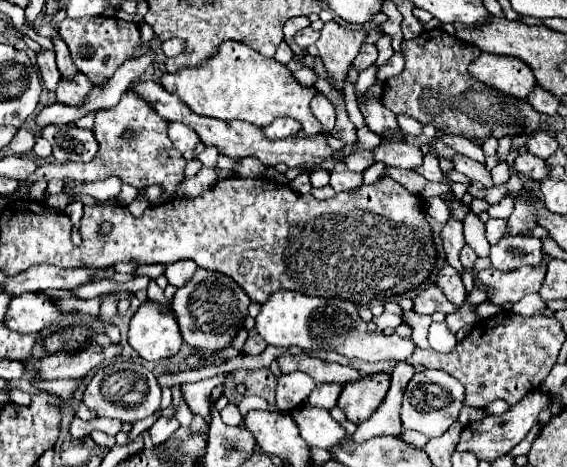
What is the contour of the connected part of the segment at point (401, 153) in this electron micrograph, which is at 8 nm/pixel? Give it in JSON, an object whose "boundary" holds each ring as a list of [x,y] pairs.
{"boundary":[[[388,141],[388,143],[380,143],[374,149],[376,161],[382,161],[390,167],[400,167],[400,169],[414,169],[418,165],[422,165],[424,161],[424,153],[420,151],[420,147],[408,143],[408,141]]]}

